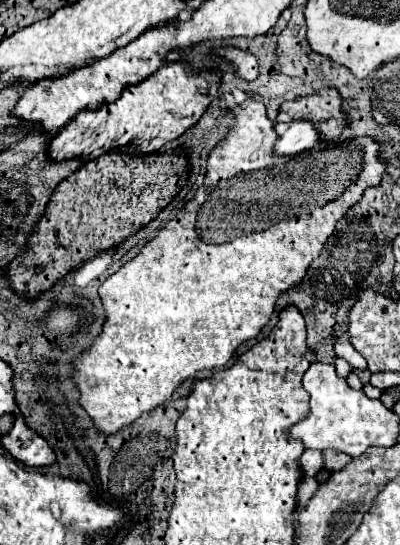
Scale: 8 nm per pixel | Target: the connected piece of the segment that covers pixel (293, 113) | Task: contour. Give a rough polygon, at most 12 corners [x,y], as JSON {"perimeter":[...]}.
{"perimeter":[[334,87],[282,103],[278,121],[310,119],[324,137],[350,125]]}

